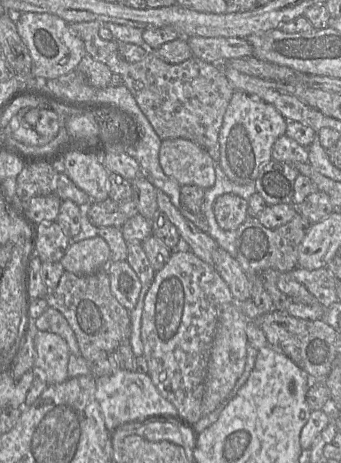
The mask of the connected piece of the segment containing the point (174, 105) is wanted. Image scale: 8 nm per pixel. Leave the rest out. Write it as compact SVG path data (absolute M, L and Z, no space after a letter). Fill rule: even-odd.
M89 21L69 24L71 31L84 42L88 55L106 64L114 74L122 76L124 85L130 90L162 140L190 140L204 148L215 162L219 162L219 133L224 114L235 91L219 65L197 57L191 57L179 64L169 64L153 50L148 51L145 58L139 62L127 62L120 55L116 40L101 38L100 28L105 23Z

